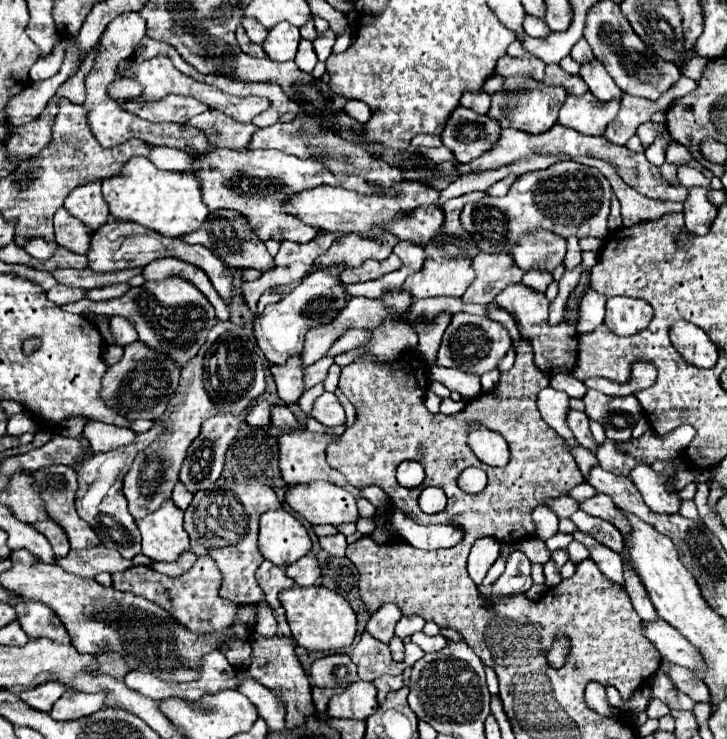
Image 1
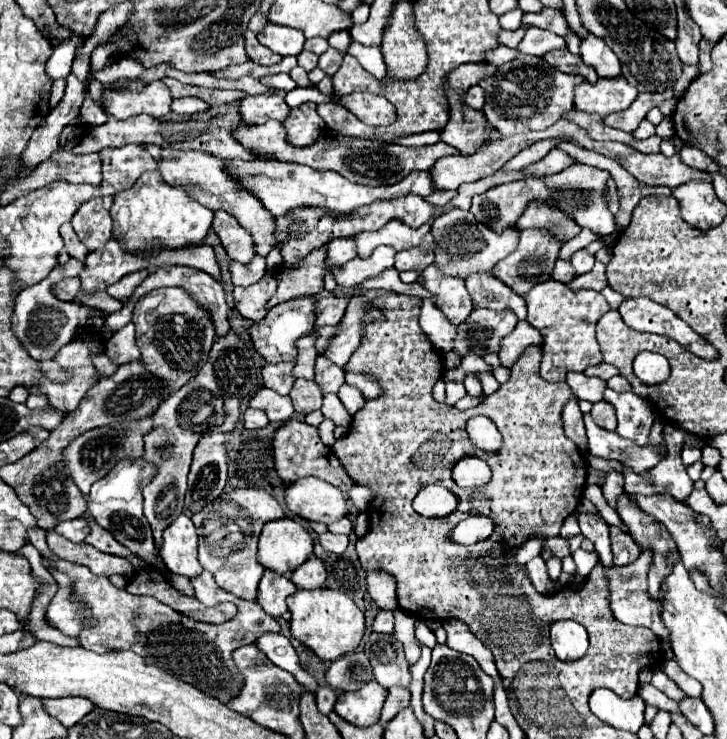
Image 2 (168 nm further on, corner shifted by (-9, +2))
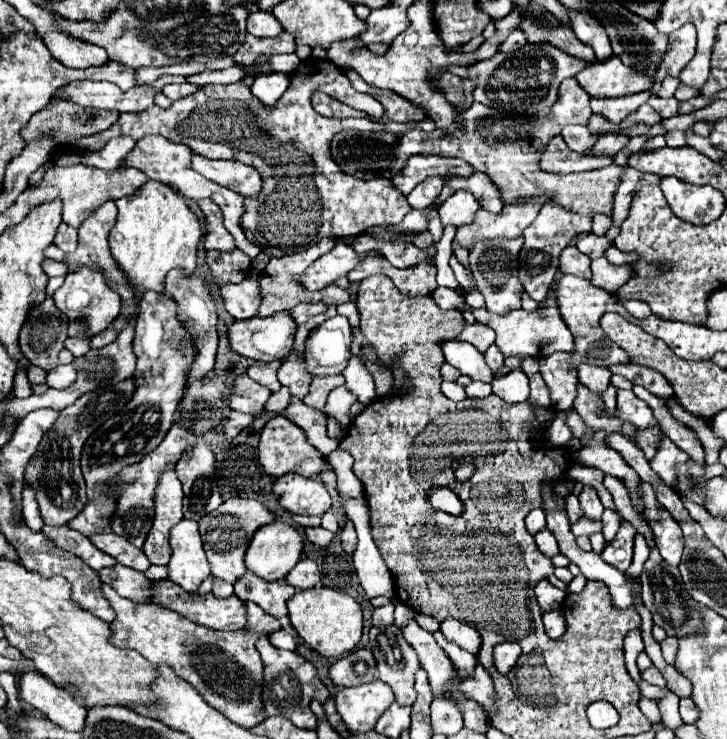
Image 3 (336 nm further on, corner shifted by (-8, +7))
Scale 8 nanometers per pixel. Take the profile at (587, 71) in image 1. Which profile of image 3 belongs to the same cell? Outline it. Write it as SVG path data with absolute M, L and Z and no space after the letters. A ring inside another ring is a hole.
M571 11L571 21L573 21L573 31L575 31L577 39L595 51L599 63L607 61L613 55L609 37L607 37L605 29L599 25L599 21L595 21L595 17L591 17L589 13Z

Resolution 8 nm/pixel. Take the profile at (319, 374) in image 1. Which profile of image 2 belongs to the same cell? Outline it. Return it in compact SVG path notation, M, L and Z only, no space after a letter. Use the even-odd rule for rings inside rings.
M296 380L290 390L290 398L294 404L294 412L298 414L308 414L322 406L322 392L316 382Z

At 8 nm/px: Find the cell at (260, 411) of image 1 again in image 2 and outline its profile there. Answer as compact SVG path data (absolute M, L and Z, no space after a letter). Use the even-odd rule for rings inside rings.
M248 408L248 410L244 412L242 420L244 420L244 428L248 428L248 430L264 428L264 426L268 424L266 414L262 414L262 410L252 410L252 408Z

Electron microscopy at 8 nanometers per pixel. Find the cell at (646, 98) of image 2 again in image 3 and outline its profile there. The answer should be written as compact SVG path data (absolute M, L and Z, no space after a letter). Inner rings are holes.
M651 91L627 95L627 97L617 97L617 99L593 99L591 109L597 115L603 115L611 123L621 123L625 121L631 113L635 113L647 99L651 97Z

